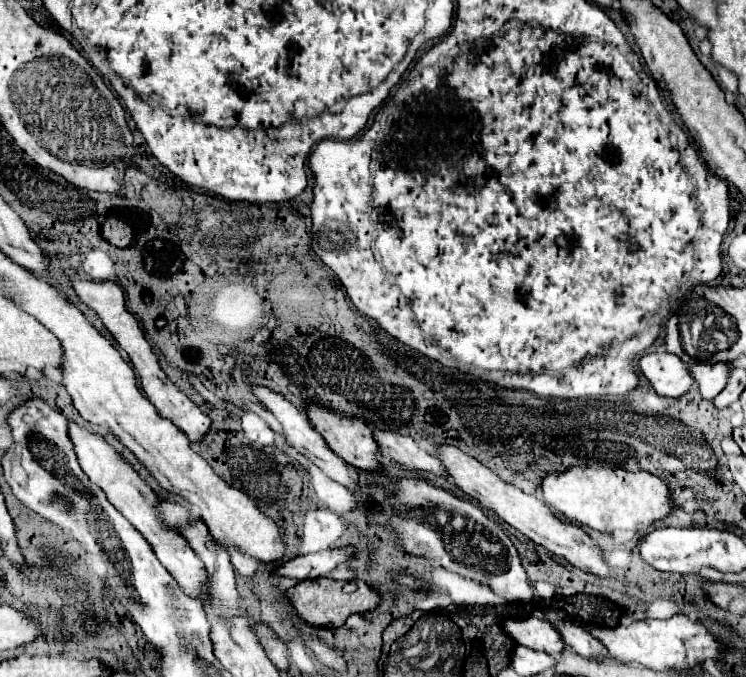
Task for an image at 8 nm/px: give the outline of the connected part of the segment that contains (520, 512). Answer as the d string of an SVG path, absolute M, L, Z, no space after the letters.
M440 444L436 448L436 458L446 466L446 474L448 478L470 498L476 500L482 508L490 508L492 512L496 512L504 522L508 522L512 528L516 528L518 532L522 532L526 538L530 538L534 544L540 544L544 548L548 548L550 552L564 556L568 562L576 564L582 570L588 570L596 576L610 576L606 564L602 562L602 556L596 548L590 546L590 536L580 530L578 526L570 526L560 522L552 510L542 502L536 500L534 496L524 494L522 490L518 490L516 486L510 486L506 482L502 482L492 470L488 470L486 466L482 466L478 460L474 460L472 456L464 454L462 450L458 450L456 446L450 444Z

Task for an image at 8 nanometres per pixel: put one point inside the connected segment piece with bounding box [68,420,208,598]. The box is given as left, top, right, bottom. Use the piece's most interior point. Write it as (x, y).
(126, 491)

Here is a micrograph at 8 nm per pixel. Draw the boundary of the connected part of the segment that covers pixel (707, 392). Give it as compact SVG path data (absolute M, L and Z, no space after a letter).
M694 364L688 370L690 376L696 380L702 398L712 400L726 386L730 364Z

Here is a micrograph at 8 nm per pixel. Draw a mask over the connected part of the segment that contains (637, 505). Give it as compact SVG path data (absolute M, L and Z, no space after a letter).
M572 466L560 474L548 474L542 480L542 496L550 508L558 510L570 522L598 532L646 530L672 512L666 482L644 470L630 472L606 466L596 470L590 466Z

